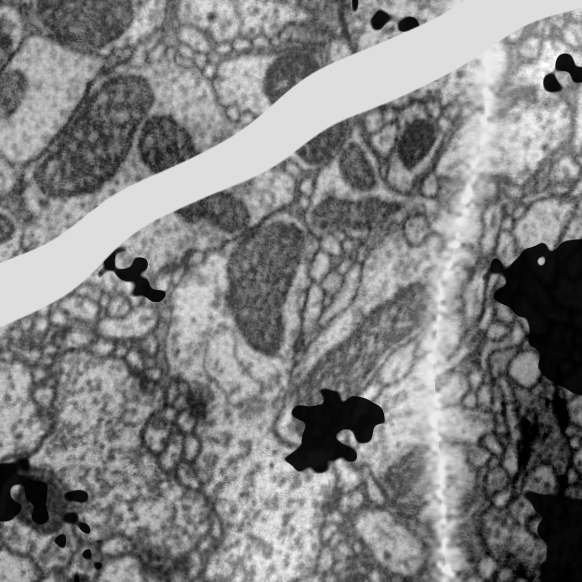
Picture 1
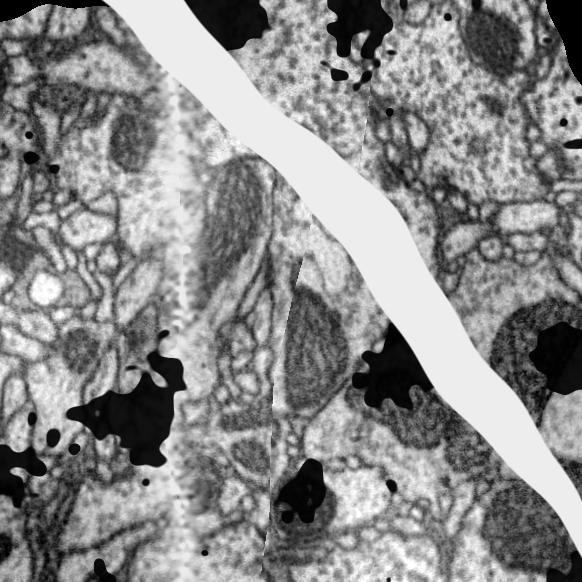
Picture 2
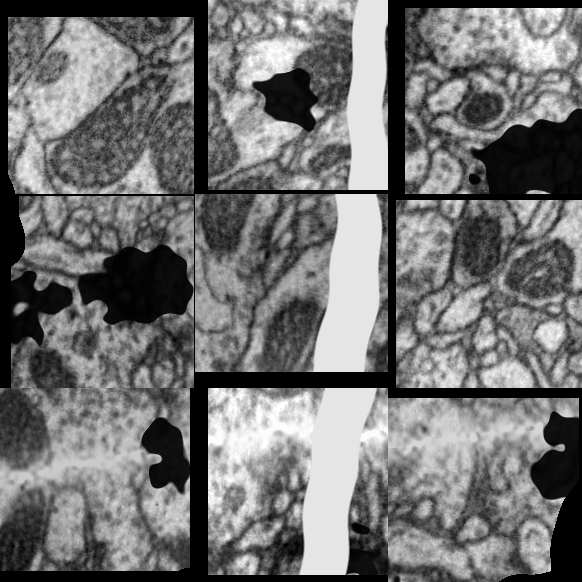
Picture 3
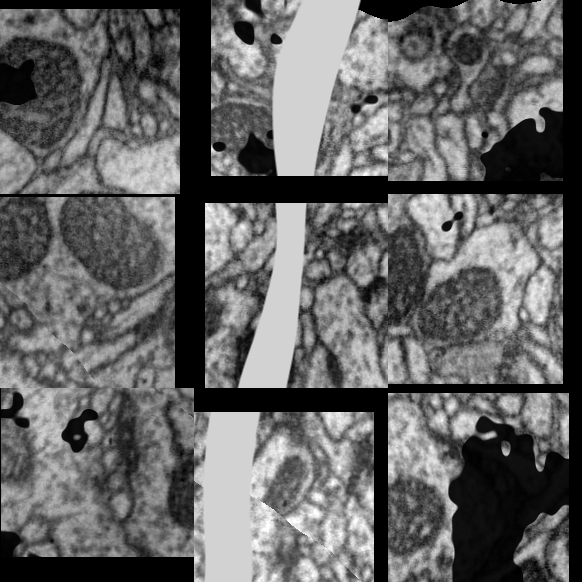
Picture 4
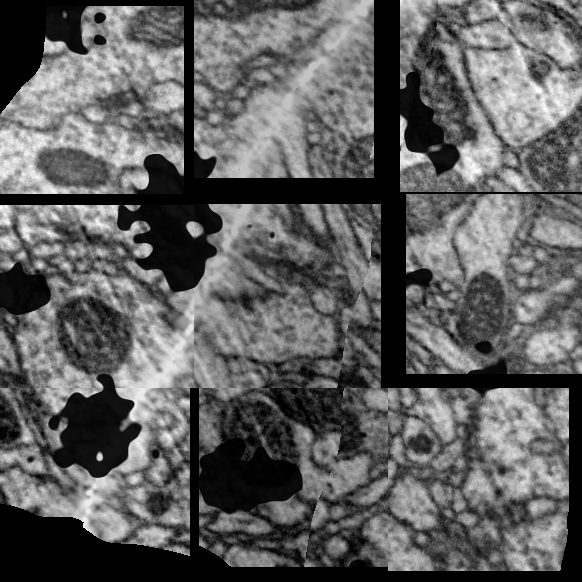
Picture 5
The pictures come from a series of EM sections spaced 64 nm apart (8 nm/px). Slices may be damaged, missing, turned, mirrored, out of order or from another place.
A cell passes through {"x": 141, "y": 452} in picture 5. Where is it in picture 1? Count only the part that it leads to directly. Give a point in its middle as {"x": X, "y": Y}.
{"x": 462, "y": 425}

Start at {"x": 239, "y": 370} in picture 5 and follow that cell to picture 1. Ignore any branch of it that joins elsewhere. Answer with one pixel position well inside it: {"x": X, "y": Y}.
{"x": 393, "y": 369}

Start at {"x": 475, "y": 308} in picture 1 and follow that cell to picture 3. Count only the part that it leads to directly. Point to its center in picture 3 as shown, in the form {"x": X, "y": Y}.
{"x": 542, "y": 221}

